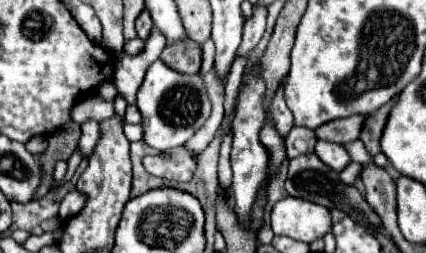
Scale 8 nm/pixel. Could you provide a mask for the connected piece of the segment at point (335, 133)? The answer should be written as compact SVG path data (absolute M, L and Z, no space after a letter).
M349 116L343 120L333 120L315 130L317 138L327 140L327 142L337 142L337 144L347 144L351 140L357 140L367 116Z

